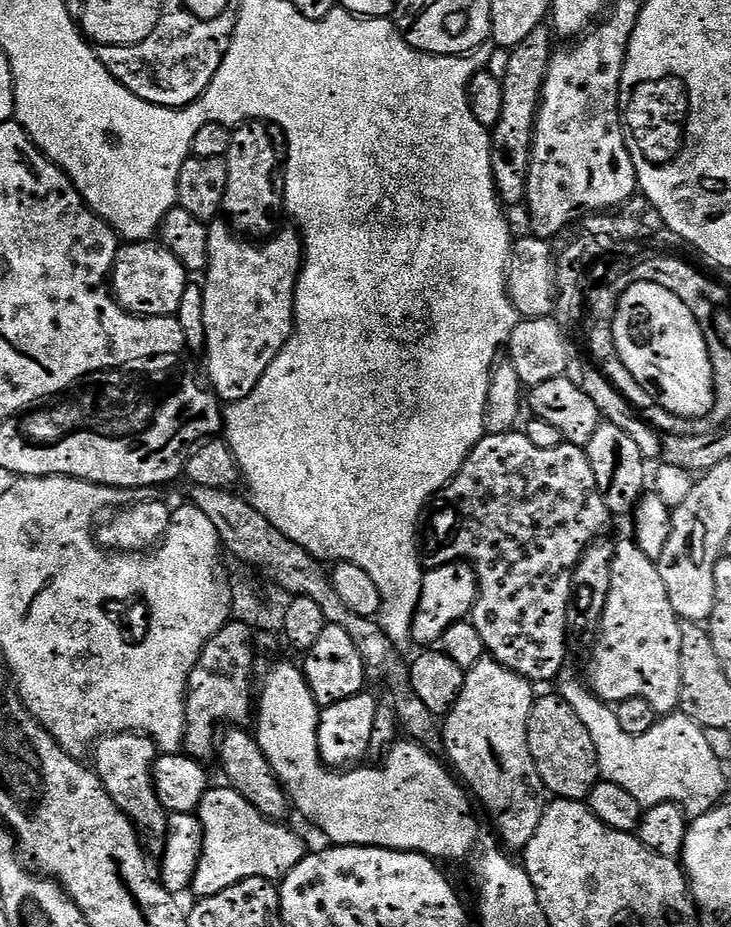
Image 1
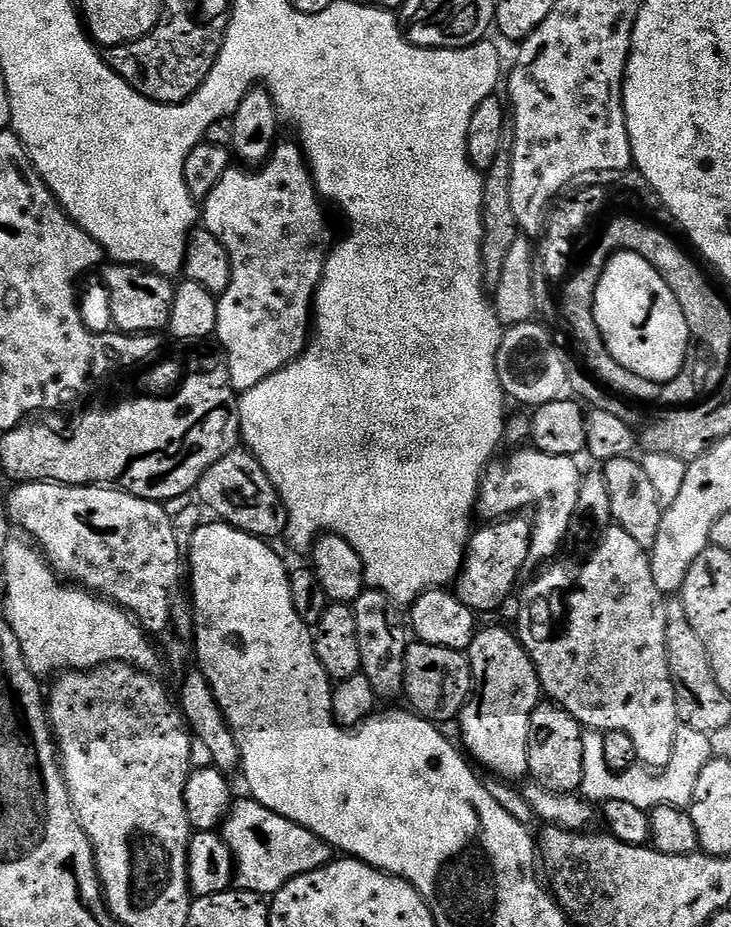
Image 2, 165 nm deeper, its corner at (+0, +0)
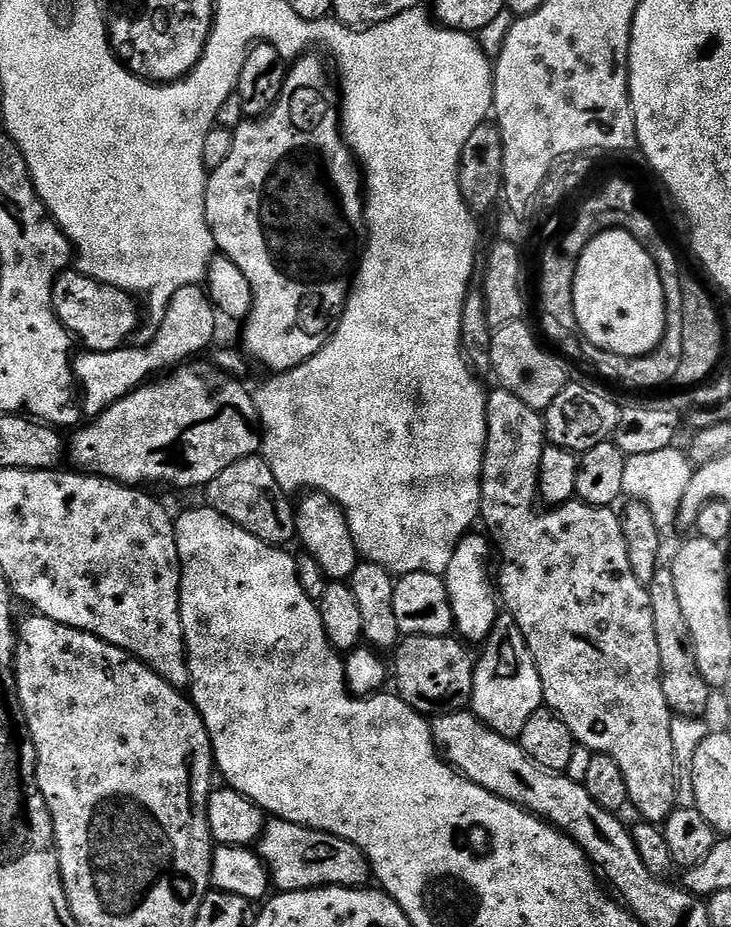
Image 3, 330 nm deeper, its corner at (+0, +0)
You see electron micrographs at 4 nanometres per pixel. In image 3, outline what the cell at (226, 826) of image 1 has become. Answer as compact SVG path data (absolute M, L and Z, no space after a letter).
M269 819L259 838L258 851L268 868L271 887L277 893L305 892L311 888L362 888L373 879L372 867L358 846L289 820Z

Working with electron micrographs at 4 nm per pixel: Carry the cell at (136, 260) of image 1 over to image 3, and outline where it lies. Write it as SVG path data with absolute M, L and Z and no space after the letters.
M65 270L61 272L54 282L54 290L52 291L52 305L56 311L56 316L64 324L65 328L68 329L69 333L79 343L81 340L84 343L83 347L90 352L118 350L125 347L131 341L128 339L135 334L136 327L140 324L140 312L142 316L141 305L139 308L136 303L138 303L138 300L133 293L124 292L120 288L98 282L94 278L82 274L79 270Z

